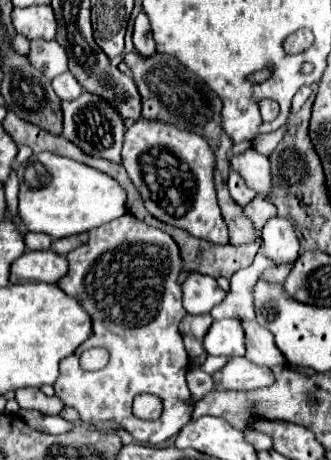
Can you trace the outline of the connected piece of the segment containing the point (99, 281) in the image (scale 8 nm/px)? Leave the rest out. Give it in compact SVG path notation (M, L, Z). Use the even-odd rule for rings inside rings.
M127 212L105 226L93 228L89 232L89 242L75 248L75 252L69 252L67 260L69 272L57 284L59 288L63 288L63 292L75 296L83 304L83 308L91 314L93 336L61 362L61 376L53 386L55 394L65 402L65 406L75 408L79 412L81 422L87 426L97 426L99 422L115 422L127 434L131 434L135 440L143 444L161 444L173 438L191 420L195 406L185 382L189 356L185 352L183 336L179 332L179 322L187 314L187 310L181 304L181 284L177 280L183 268L179 246L175 246L175 240L167 232L147 226ZM93 346L107 348L111 358L105 368L97 372L85 372L79 366L79 356L83 350ZM143 392L155 394L161 400L163 412L157 420L141 420L133 416L131 412L133 398L135 394Z

